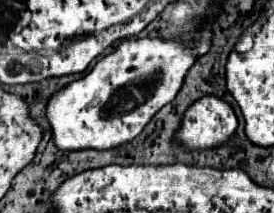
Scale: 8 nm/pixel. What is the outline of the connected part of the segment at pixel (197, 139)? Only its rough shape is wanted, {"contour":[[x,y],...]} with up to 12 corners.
{"contour":[[205,96],[181,122],[187,148],[225,144],[237,116],[225,100]]}

